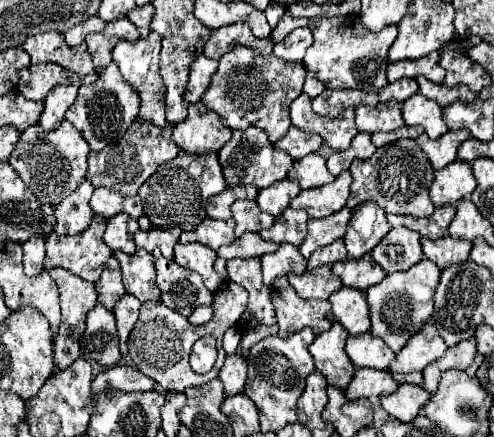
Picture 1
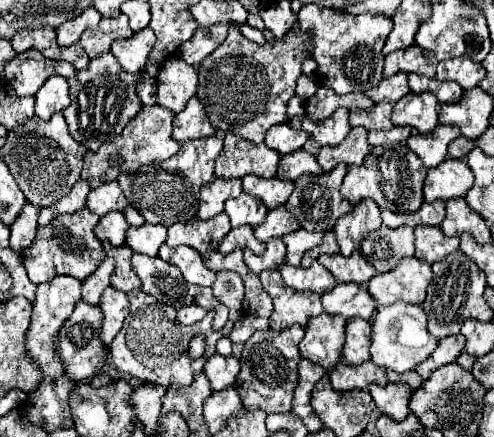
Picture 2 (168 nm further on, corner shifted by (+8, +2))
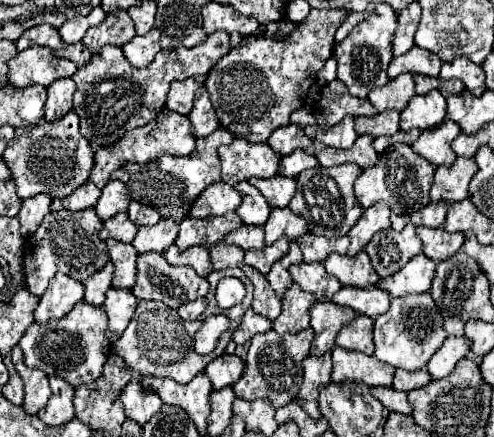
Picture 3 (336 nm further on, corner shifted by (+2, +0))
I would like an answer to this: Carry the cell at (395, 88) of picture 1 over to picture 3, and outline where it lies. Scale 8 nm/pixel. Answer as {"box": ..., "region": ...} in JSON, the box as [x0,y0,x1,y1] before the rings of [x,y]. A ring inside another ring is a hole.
{"box":[368,73,414,111],"region":[[[402,73],[398,79],[388,81],[384,87],[372,89],[368,93],[368,99],[372,101],[372,105],[378,111],[386,111],[386,109],[396,109],[402,111],[406,107],[406,103],[414,97],[414,79],[410,73]]]}

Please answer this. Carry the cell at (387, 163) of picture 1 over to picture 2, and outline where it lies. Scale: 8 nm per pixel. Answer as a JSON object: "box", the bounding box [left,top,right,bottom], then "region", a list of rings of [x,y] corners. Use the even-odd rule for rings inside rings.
{"box":[340,143,428,213],"region":[[[384,143],[384,145],[372,147],[360,167],[356,167],[356,165],[348,167],[340,193],[352,205],[370,197],[378,203],[378,207],[382,211],[384,209],[394,211],[394,213],[418,211],[420,205],[424,203],[422,185],[426,179],[426,171],[428,169],[422,165],[422,161],[416,157],[416,153],[410,151],[410,147],[406,147],[406,143]]]}

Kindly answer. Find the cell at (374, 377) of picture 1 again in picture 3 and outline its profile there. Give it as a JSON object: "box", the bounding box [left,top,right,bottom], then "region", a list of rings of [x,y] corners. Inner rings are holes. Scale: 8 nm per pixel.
{"box":[332,347,394,387],"region":[[[336,347],[332,351],[332,381],[362,381],[370,387],[382,385],[390,387],[394,377],[394,367],[378,361],[376,357],[364,355],[360,351],[346,351],[342,347]]]}

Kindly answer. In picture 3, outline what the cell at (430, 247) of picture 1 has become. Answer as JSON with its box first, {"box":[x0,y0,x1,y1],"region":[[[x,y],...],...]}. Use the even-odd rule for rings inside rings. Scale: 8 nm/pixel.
{"box":[416,227,464,261],"region":[[[416,227],[416,235],[422,239],[422,253],[432,261],[450,259],[464,243],[464,233],[448,233],[442,227]]]}

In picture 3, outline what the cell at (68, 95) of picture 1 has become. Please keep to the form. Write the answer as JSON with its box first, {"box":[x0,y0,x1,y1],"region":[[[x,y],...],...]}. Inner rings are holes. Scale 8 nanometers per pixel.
{"box":[46,79,76,121],"region":[[[58,79],[48,87],[46,121],[58,121],[72,109],[74,91],[76,91],[76,85],[72,79]]]}

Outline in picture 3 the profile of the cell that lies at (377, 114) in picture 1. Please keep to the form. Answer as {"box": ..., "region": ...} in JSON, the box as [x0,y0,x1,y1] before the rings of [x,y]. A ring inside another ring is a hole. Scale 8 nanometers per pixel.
{"box":[356,111,398,137],"region":[[[382,111],[374,117],[358,117],[356,119],[356,133],[358,135],[372,135],[372,137],[390,137],[398,133],[398,111]]]}

